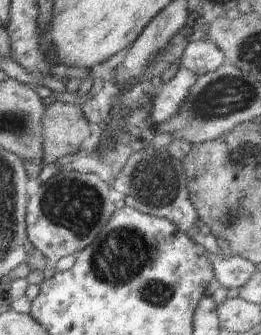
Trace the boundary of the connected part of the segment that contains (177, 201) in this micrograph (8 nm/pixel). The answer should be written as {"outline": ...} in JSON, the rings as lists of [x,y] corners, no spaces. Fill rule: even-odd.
{"outline":[[[148,147],[133,153],[110,187],[119,203],[137,209],[143,214],[167,219],[181,232],[192,233],[199,223],[195,207],[188,197],[183,163],[169,156],[167,147],[159,150]]]}

